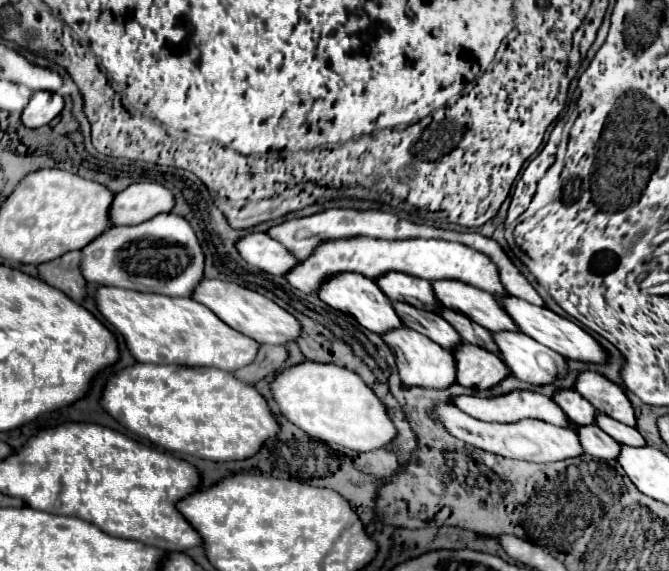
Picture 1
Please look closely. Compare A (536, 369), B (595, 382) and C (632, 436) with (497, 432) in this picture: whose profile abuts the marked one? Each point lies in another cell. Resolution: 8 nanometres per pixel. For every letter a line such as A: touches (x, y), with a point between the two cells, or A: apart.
A: apart
B: apart
C: apart

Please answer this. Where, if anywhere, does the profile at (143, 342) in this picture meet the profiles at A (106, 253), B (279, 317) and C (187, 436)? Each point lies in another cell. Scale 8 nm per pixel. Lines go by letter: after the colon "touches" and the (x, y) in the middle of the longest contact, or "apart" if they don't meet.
A: touches (146, 291)
B: touches (225, 322)
C: touches (187, 366)

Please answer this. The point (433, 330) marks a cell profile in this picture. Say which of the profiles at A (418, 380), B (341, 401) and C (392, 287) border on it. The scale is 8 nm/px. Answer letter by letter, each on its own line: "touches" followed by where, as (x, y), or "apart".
A: touches (429, 338)
B: apart
C: touches (415, 307)

